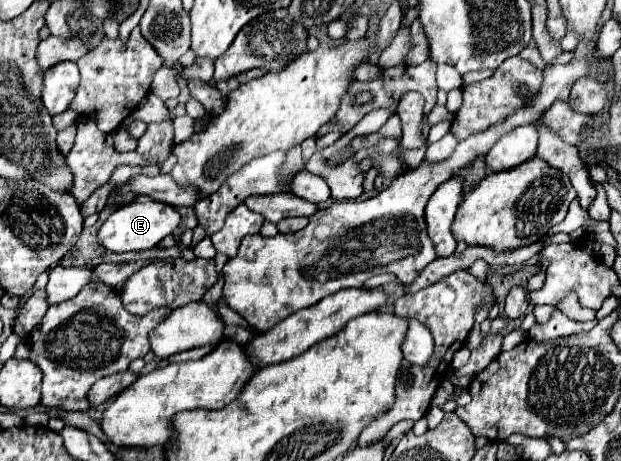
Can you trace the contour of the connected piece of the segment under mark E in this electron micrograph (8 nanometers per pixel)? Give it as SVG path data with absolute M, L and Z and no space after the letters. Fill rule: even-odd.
M146 195L136 197L134 201L122 205L118 211L114 211L100 227L98 243L114 253L124 251L138 251L138 249L152 249L156 247L166 235L170 235L180 225L180 213L176 207L168 203L160 203L154 199L148 199Z

